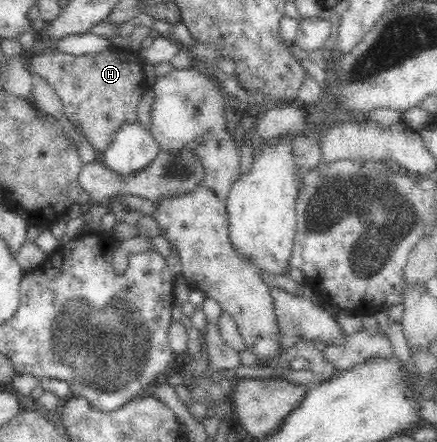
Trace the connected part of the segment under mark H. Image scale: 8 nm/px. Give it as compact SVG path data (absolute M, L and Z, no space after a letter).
M111 46L98 55L73 56L47 49L40 54L25 56L33 75L42 77L60 97L62 115L81 131L98 156L110 147L120 127L137 121L138 103L149 89L144 61L138 52Z

